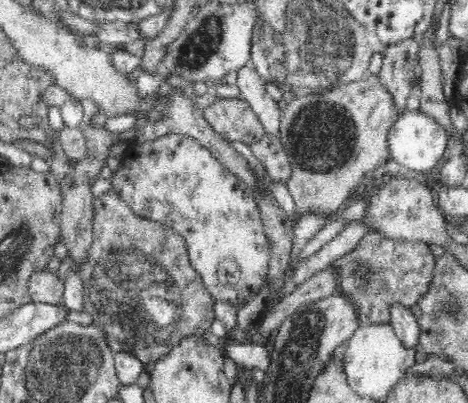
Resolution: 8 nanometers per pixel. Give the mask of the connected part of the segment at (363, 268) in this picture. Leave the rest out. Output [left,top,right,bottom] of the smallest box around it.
[332,233,435,323]

